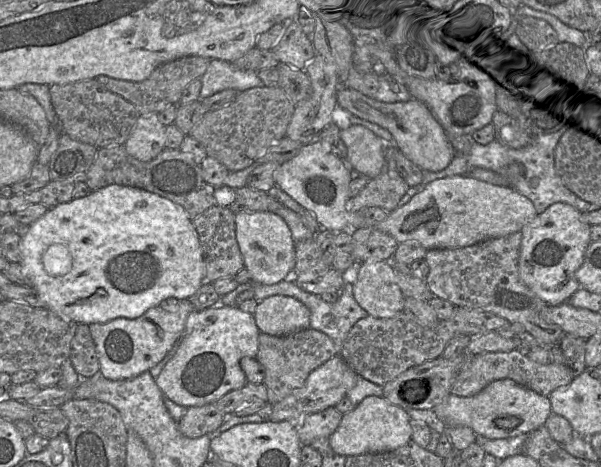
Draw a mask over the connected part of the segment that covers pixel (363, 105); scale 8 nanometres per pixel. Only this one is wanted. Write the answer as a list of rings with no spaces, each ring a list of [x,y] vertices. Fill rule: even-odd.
[[[341,86],[337,91],[337,105],[358,118],[387,129],[397,148],[423,171],[439,172],[445,169],[456,155],[445,125],[431,108],[417,99],[384,103],[352,88]]]

